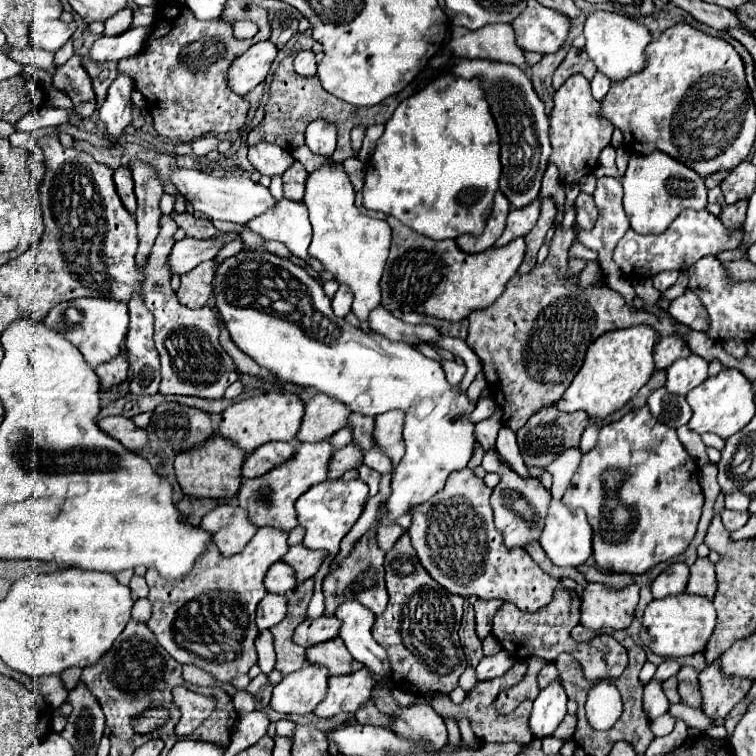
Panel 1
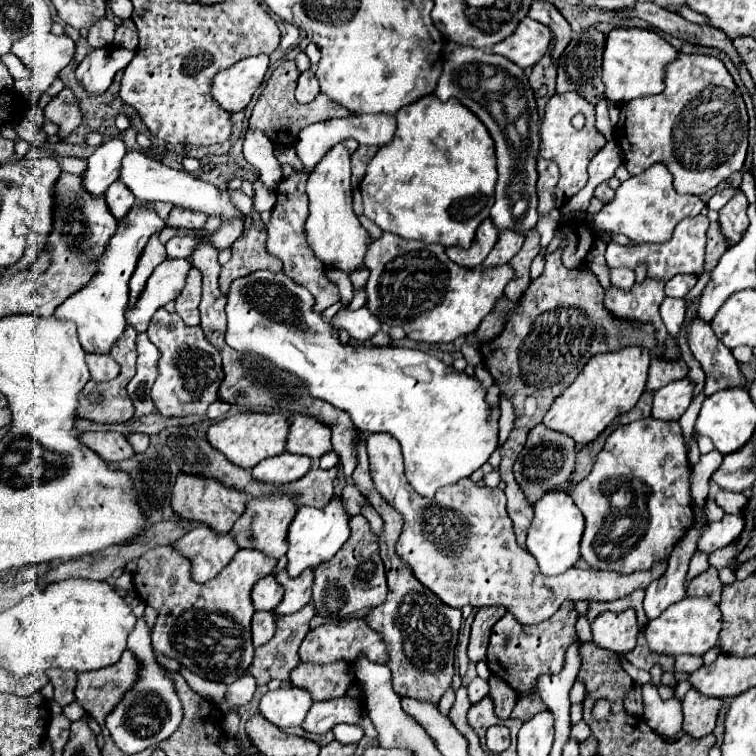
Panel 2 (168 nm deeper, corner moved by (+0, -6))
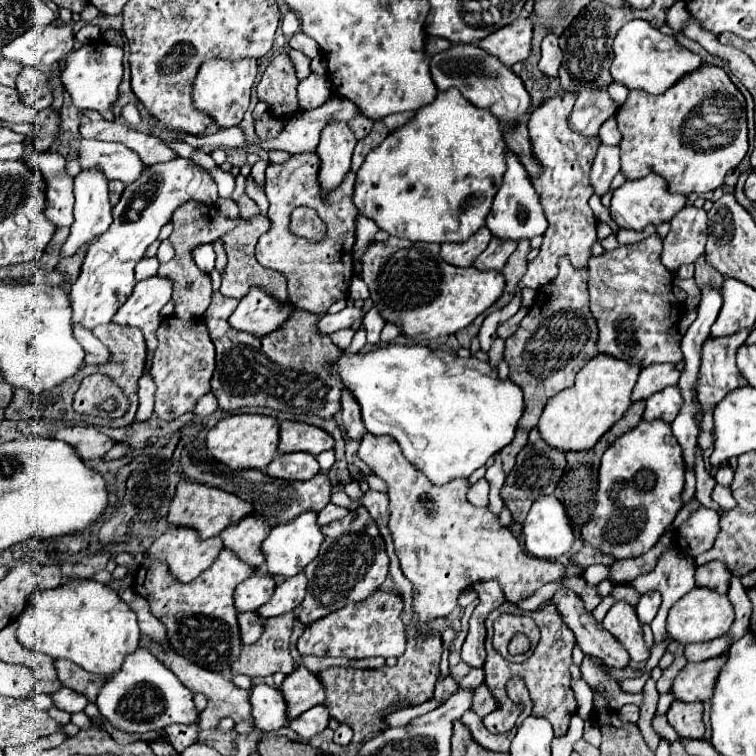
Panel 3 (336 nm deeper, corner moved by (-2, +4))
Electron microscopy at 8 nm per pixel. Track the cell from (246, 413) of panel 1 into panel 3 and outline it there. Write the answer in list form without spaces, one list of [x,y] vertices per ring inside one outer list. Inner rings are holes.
[[[230,415],[220,419],[216,427],[208,431],[206,449],[208,457],[228,469],[258,469],[266,471],[268,463],[274,459],[278,449],[278,419],[266,415]]]

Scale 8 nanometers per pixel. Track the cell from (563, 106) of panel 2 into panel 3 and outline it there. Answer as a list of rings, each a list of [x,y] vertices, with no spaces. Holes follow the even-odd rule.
[[[572,93],[558,95],[554,99],[548,99],[540,107],[536,107],[528,119],[532,155],[538,161],[538,165],[542,167],[542,173],[530,177],[530,181],[540,195],[540,201],[542,201],[548,221],[550,221],[550,227],[542,239],[538,257],[532,263],[528,263],[528,271],[520,279],[514,299],[506,307],[490,313],[484,319],[478,339],[480,339],[480,347],[486,353],[492,345],[492,341],[496,339],[498,325],[502,321],[510,319],[520,309],[522,289],[524,287],[540,289],[542,285],[548,285],[550,281],[554,281],[554,277],[558,275],[558,259],[560,257],[568,257],[574,269],[584,269],[586,261],[590,259],[590,247],[592,247],[592,243],[598,241],[596,239],[596,217],[594,217],[592,209],[588,207],[588,199],[594,195],[594,189],[590,185],[590,167],[592,167],[592,161],[598,151],[598,141],[570,131],[566,119],[568,119],[568,111],[572,111],[572,107],[574,107]]]

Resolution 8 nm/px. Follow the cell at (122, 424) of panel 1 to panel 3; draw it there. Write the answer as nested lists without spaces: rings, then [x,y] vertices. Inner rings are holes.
[[[66,427],[58,429],[50,437],[60,439],[70,447],[74,447],[78,457],[82,457],[84,461],[100,459],[114,445],[114,441],[104,433],[100,433],[96,427]]]

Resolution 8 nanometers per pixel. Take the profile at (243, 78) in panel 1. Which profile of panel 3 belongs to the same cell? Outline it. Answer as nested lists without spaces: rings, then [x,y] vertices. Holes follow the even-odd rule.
[[[210,59],[202,63],[194,79],[194,85],[192,85],[194,109],[208,115],[220,129],[236,127],[242,121],[250,105],[250,93],[252,93],[254,81],[256,81],[256,61],[254,59],[242,59],[242,61]]]

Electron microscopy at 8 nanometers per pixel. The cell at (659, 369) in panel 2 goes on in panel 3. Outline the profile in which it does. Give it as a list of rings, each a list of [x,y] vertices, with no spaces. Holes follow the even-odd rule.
[[[652,365],[642,369],[638,383],[632,391],[632,401],[646,401],[650,395],[678,383],[680,371],[674,365]]]

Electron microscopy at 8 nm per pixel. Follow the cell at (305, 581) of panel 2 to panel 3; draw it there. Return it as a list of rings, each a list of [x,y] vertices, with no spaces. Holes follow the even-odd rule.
[[[298,573],[290,579],[286,579],[282,585],[278,585],[272,599],[268,603],[264,603],[256,613],[262,619],[270,619],[270,617],[278,617],[282,613],[294,611],[302,603],[304,591],[306,591],[306,577],[304,577],[304,573]]]

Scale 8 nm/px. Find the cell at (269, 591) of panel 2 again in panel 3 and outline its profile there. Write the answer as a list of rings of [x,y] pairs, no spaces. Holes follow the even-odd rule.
[[[252,575],[246,581],[238,585],[234,591],[234,609],[238,613],[256,611],[260,605],[264,605],[276,589],[276,583],[268,575]]]

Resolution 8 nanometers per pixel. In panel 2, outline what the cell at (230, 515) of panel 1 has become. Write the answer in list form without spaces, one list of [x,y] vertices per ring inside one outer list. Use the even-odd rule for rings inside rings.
[[[202,523],[198,527],[194,527],[192,531],[188,531],[182,539],[178,539],[174,543],[174,547],[178,551],[182,551],[182,555],[192,561],[192,567],[194,567],[192,569],[192,577],[196,577],[198,583],[206,583],[208,579],[212,579],[214,575],[218,575],[232,561],[232,557],[240,549],[238,543],[236,543],[236,539],[230,533],[218,533],[212,527],[202,525]]]

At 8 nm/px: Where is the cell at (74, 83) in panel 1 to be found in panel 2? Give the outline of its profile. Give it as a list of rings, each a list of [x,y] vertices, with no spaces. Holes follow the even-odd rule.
[[[70,87],[62,89],[44,109],[44,115],[48,121],[60,125],[60,137],[66,139],[80,123],[82,123],[82,111],[76,95]]]

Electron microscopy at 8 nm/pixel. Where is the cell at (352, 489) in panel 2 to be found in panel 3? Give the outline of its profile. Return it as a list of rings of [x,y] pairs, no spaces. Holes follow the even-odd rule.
[[[328,503],[328,505],[318,513],[318,525],[326,525],[326,523],[330,523],[330,521],[342,519],[346,511],[348,511],[348,509],[342,509],[342,507],[336,507],[336,505],[330,505],[330,503]]]

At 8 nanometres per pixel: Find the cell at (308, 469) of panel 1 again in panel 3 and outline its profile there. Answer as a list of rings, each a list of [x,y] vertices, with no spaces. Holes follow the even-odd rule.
[[[248,515],[242,521],[226,527],[220,533],[220,539],[224,547],[230,549],[244,563],[254,569],[260,569],[264,563],[264,557],[260,555],[260,545],[268,533],[270,527],[266,525],[266,521],[260,521],[258,515]]]

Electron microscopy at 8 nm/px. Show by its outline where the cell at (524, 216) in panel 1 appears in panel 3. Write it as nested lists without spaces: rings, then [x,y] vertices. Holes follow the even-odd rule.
[[[494,237],[488,243],[488,249],[474,261],[474,267],[478,271],[502,271],[514,249],[516,249],[516,241],[498,241]]]

